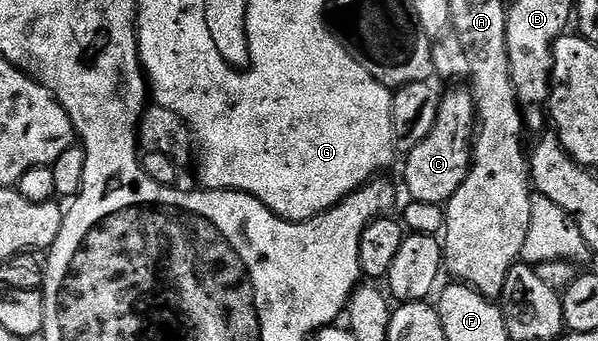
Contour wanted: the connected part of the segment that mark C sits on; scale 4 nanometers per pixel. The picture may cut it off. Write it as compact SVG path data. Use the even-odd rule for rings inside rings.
M456 85L453 91L443 92L438 117L434 121L434 129L413 151L407 152L404 163L404 183L408 186L409 196L427 203L447 204L454 193L458 193L458 185L466 181L469 169L472 168L472 145L474 132L478 126L476 102L467 86Z

